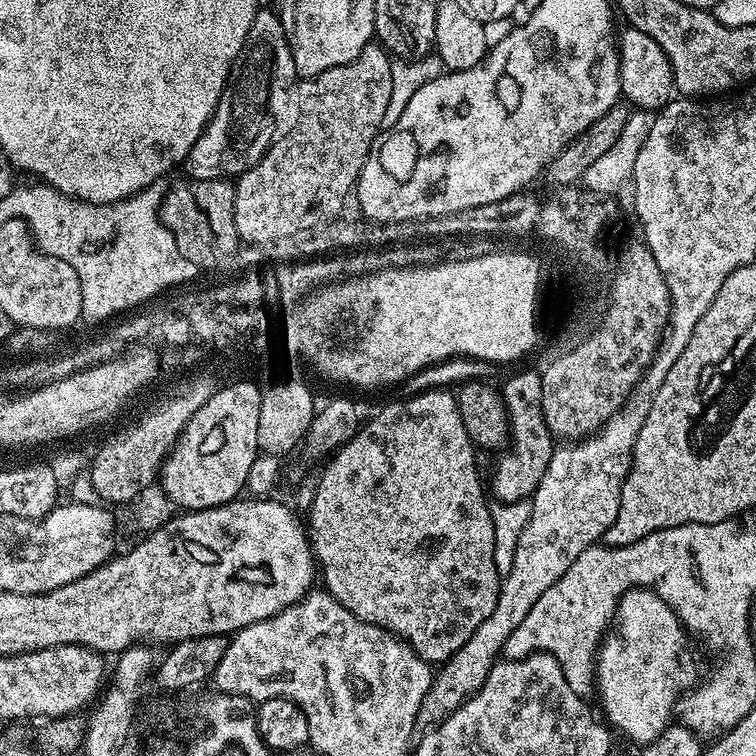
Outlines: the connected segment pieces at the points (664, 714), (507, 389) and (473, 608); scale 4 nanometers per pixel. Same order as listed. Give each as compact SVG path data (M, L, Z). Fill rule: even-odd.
M631 588L617 604L614 631L605 635L596 657L594 688L597 693L600 691L600 704L608 715L607 723L617 733L625 732L632 739L629 741L637 745L654 742L654 738L673 723L674 709L680 697L696 687L696 660L688 649L688 639L689 633L676 617L676 611L651 588Z
M520 372L517 376L512 376L505 382L504 388L502 387L502 395L504 397L504 408L508 411L508 426L510 429L510 443L507 445L506 450L499 453L500 456L496 460L496 469L492 472L492 488L490 484L490 492L497 501L502 503L518 503L520 500L528 500L532 493L536 491L538 482L542 482L542 474L546 474L546 466L550 466L550 458L552 457L552 449L554 447L554 437L552 431L546 426L546 418L542 410L542 382L540 381L540 372Z
M432 388L429 392L420 392L417 396L408 396L405 400L396 400L388 404L372 421L365 423L349 438L347 444L341 445L329 459L324 472L319 473L317 494L314 495L312 508L306 513L306 531L308 542L312 545L312 555L318 565L318 576L328 595L339 604L346 606L350 614L357 616L362 622L373 624L400 637L424 660L433 666L439 666L450 659L466 642L470 642L470 634L494 614L494 606L498 602L502 573L494 566L494 522L491 521L490 500L486 488L480 485L480 468L476 465L478 449L472 443L470 434L466 434L466 426L462 426L462 414L458 410L458 402L450 391Z

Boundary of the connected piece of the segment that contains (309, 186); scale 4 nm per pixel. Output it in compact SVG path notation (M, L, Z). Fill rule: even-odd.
M369 42L362 50L362 54L358 54L358 58L354 58L348 64L334 66L330 70L322 70L322 74L301 79L297 83L296 101L300 103L300 112L296 115L295 126L291 132L281 136L278 140L273 140L263 158L253 168L247 168L245 172L241 172L235 181L234 226L238 226L238 234L245 245L265 246L264 244L276 244L279 240L291 241L292 237L298 234L299 231L320 227L339 217L345 211L343 210L344 203L350 200L353 195L354 185L356 179L360 176L364 159L368 156L368 151L377 143L378 137L384 128L386 106L390 106L390 82L392 81L393 63L393 57L385 52L379 43Z

